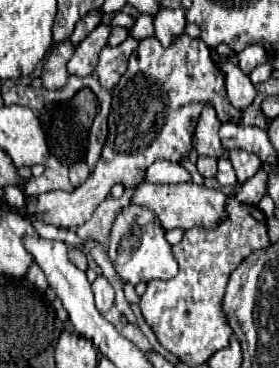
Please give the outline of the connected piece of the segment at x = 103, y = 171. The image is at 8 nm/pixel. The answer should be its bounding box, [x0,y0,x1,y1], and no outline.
[25,35,239,229]

